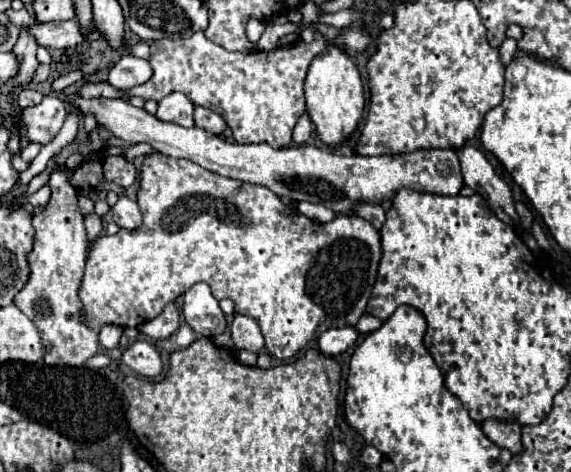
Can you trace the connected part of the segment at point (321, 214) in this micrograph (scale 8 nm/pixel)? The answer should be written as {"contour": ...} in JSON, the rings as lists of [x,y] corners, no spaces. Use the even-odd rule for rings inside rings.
{"contour":[[[301,201],[301,203],[297,205],[297,209],[299,209],[305,217],[309,217],[311,221],[315,221],[315,223],[327,223],[327,221],[331,221],[331,219],[335,217],[335,213],[333,213],[329,207],[325,207],[325,205],[315,205],[315,203],[309,203],[309,201]]]}

